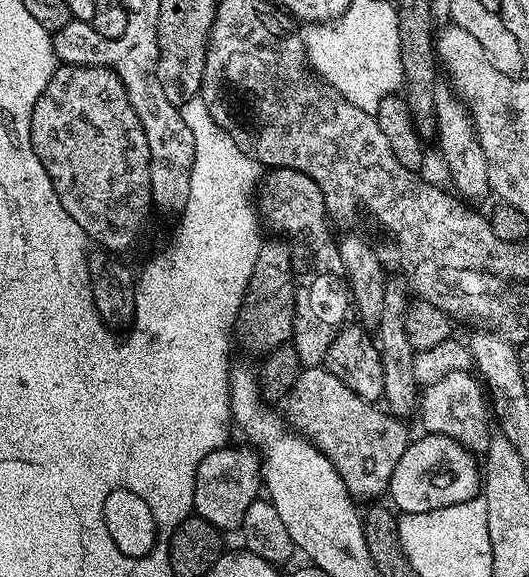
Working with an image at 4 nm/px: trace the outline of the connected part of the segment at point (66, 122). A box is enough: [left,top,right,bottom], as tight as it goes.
[30,64,154,251]

